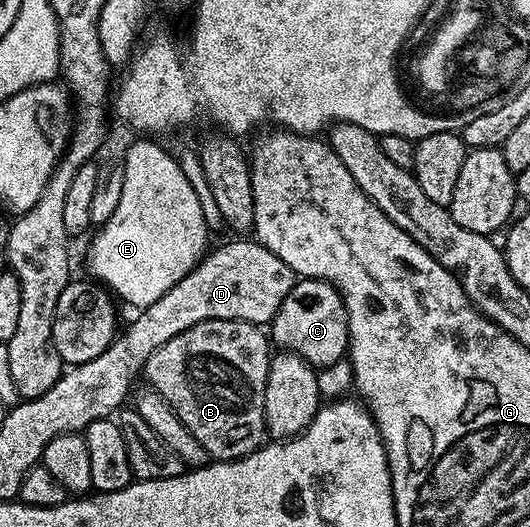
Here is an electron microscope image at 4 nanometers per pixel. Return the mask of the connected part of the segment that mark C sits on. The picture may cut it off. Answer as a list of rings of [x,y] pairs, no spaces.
[[[299,278],[289,296],[285,296],[277,316],[269,324],[269,338],[276,347],[279,345],[280,351],[301,356],[312,368],[327,367],[343,360],[349,344],[349,320],[339,290],[332,282],[323,282],[319,278]]]

